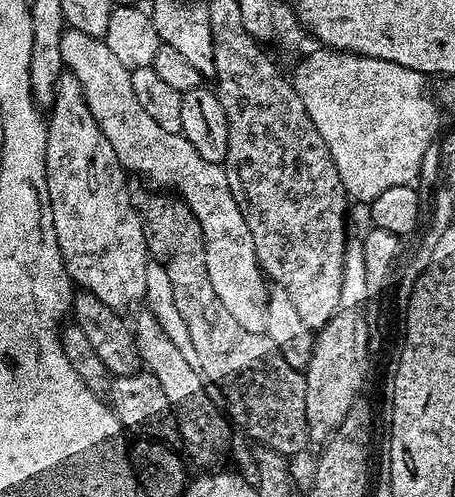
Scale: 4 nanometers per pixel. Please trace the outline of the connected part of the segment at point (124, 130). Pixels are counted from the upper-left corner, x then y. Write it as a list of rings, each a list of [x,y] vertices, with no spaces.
[[[67,28],[61,36],[59,51],[64,67],[77,76],[85,104],[89,104],[93,120],[97,120],[101,132],[105,132],[105,140],[113,144],[113,152],[117,152],[117,160],[124,171],[140,174],[147,182],[172,186],[176,190],[172,191],[191,209],[193,216],[197,216],[205,243],[209,280],[213,284],[213,292],[217,292],[217,300],[225,304],[241,328],[264,333],[269,286],[255,255],[249,224],[245,224],[245,216],[241,216],[241,208],[237,208],[237,200],[233,200],[226,170],[220,163],[202,158],[201,152],[197,152],[182,133],[165,132],[165,128],[161,128],[157,120],[141,108],[133,92],[131,71],[110,51],[104,39]]]

